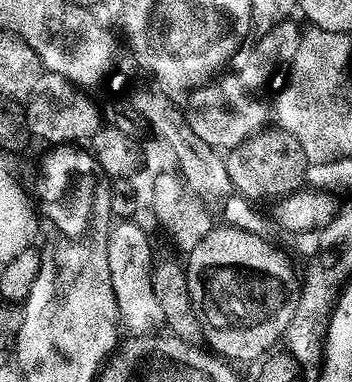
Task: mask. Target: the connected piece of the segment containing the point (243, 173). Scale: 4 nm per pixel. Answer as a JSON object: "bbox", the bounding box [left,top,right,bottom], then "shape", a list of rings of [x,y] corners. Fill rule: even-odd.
{"bbox":[224,128,309,204],"shape":[[[267,128],[254,138],[248,138],[234,150],[228,151],[224,160],[234,191],[254,204],[276,203],[297,193],[306,185],[305,173],[309,162],[304,156],[303,148],[295,136],[280,128]]]}

